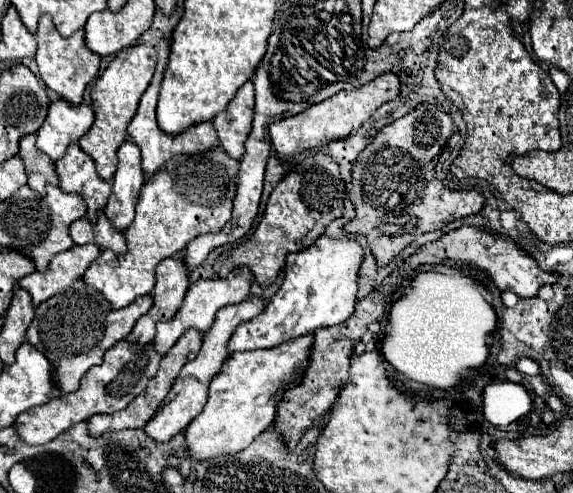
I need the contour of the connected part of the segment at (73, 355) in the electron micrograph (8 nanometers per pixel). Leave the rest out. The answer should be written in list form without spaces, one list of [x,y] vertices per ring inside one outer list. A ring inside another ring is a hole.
[[[82,279],[74,281],[64,293],[44,301],[28,327],[26,339],[40,353],[48,357],[54,367],[54,383],[62,393],[72,393],[80,385],[80,377],[94,365],[100,365],[104,353],[124,339],[136,321],[152,307],[152,297],[138,297],[132,305],[114,311],[96,289],[84,285]]]

